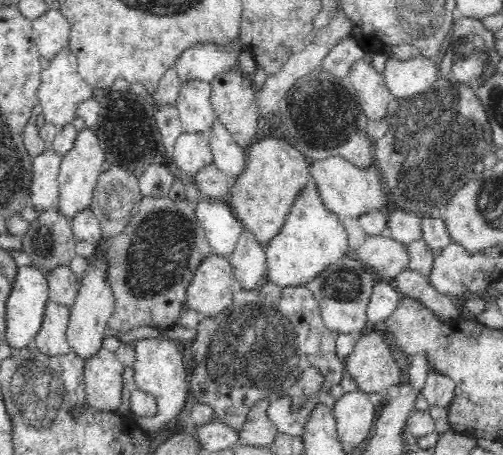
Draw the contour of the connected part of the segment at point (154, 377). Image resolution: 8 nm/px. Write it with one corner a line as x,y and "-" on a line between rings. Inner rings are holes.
141,338
135,342
133,348
133,380
137,388
152,394
156,398
157,412
152,416
138,416
131,417
132,422
135,423
139,429
149,433
155,433
160,430
161,426
165,426
172,419
177,418
183,407
185,406
188,388
187,388
187,373
185,373
185,366
183,363
182,345
164,338

